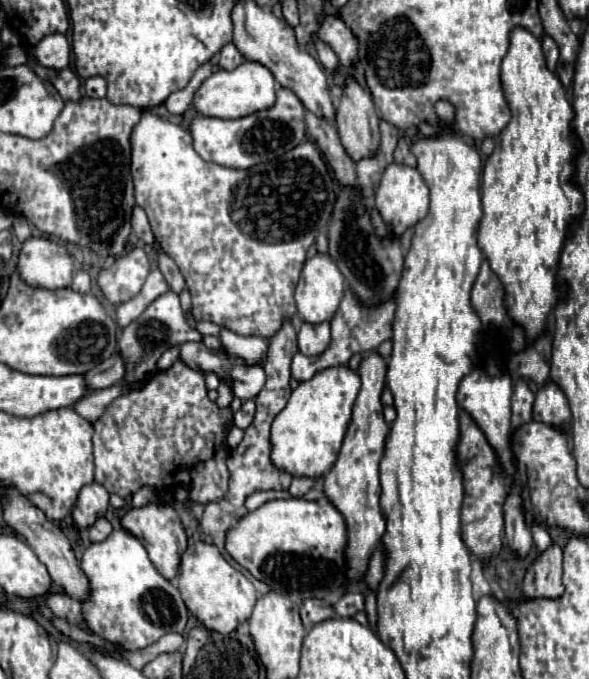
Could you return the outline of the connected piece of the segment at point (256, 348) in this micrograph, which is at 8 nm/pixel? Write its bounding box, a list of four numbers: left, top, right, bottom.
[221,330,267,364]

